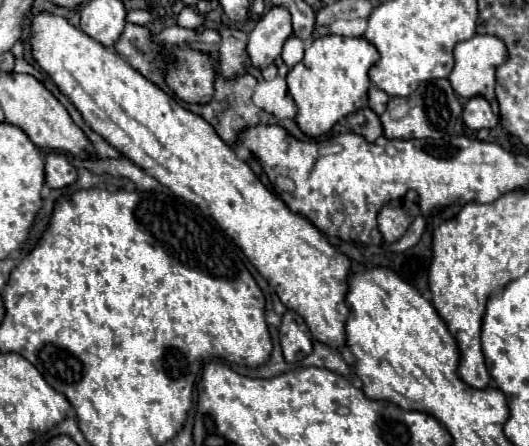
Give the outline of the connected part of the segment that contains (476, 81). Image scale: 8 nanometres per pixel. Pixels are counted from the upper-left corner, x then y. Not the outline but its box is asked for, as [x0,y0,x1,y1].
[449,35,507,99]

